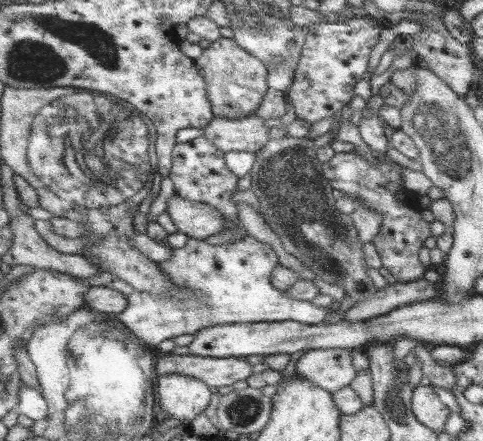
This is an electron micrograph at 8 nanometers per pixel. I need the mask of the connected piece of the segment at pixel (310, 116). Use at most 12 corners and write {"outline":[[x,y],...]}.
{"outline":[[369,19],[307,27],[287,91],[313,124],[351,102],[380,40]]}

